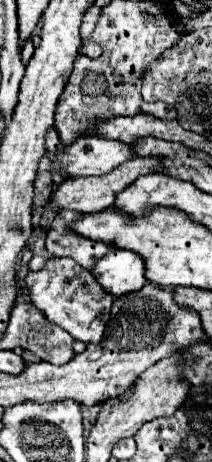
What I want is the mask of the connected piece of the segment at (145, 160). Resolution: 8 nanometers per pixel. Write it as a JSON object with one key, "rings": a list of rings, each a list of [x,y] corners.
{"rings":[[[134,157],[132,161],[126,161],[124,165],[120,165],[116,171],[100,175],[100,177],[68,177],[56,189],[52,205],[56,209],[74,209],[74,211],[82,211],[82,213],[98,213],[102,209],[110,209],[110,207],[114,207],[116,195],[120,191],[124,191],[128,185],[132,185],[138,177],[156,173],[160,169],[160,165],[162,165],[160,157]]]}

